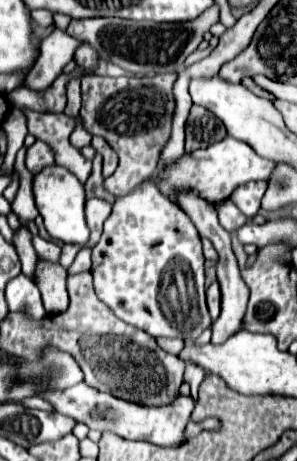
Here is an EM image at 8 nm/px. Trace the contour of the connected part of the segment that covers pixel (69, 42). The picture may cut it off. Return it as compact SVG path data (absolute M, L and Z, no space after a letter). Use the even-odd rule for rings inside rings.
M56 28L48 38L42 40L40 56L36 60L36 66L26 76L24 86L32 90L44 90L46 86L50 86L50 82L54 82L62 74L62 68L70 60L74 60L74 52L78 48L80 48L80 40Z

